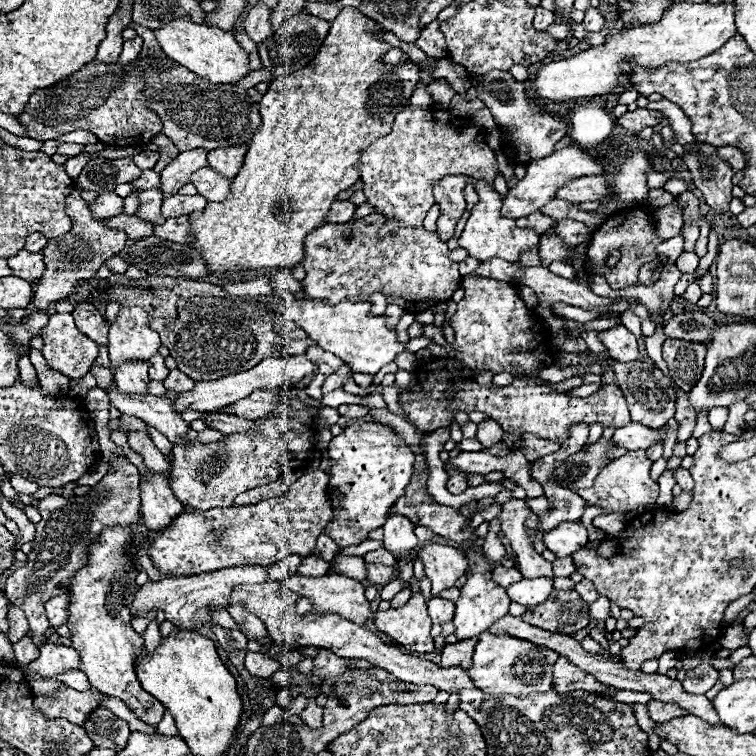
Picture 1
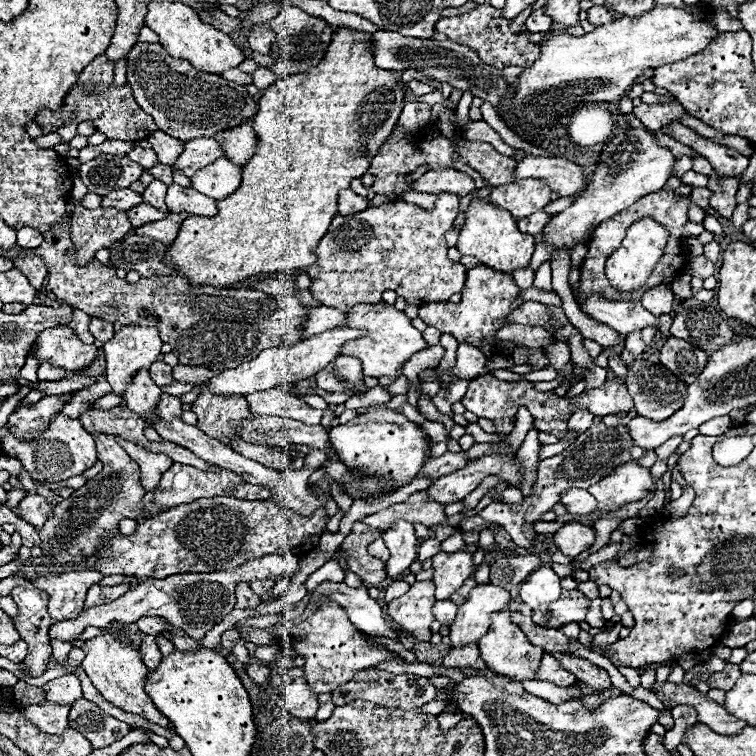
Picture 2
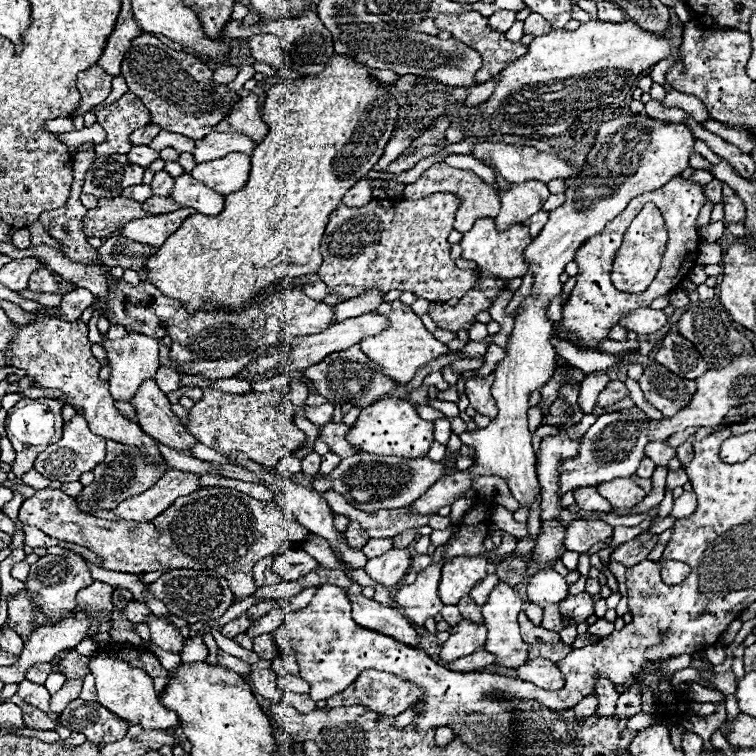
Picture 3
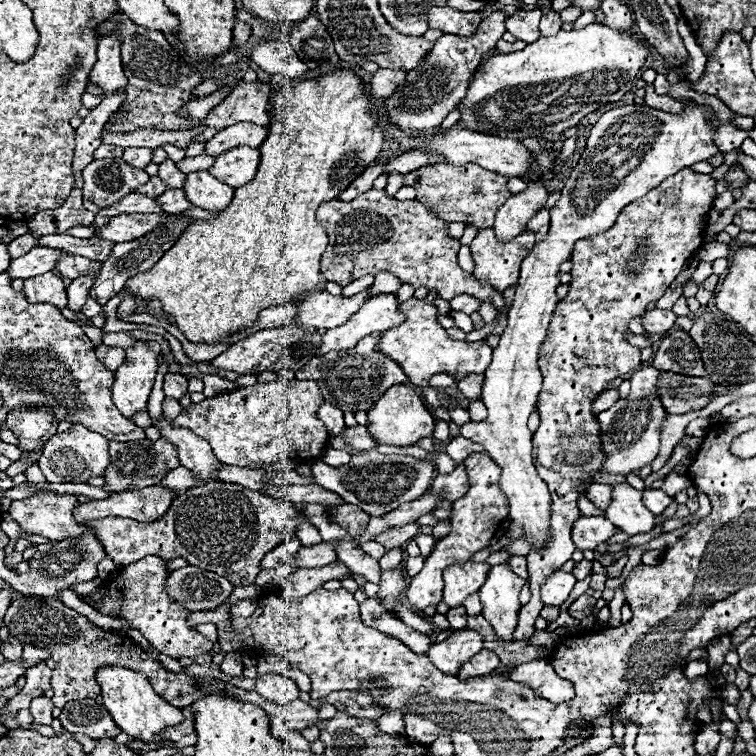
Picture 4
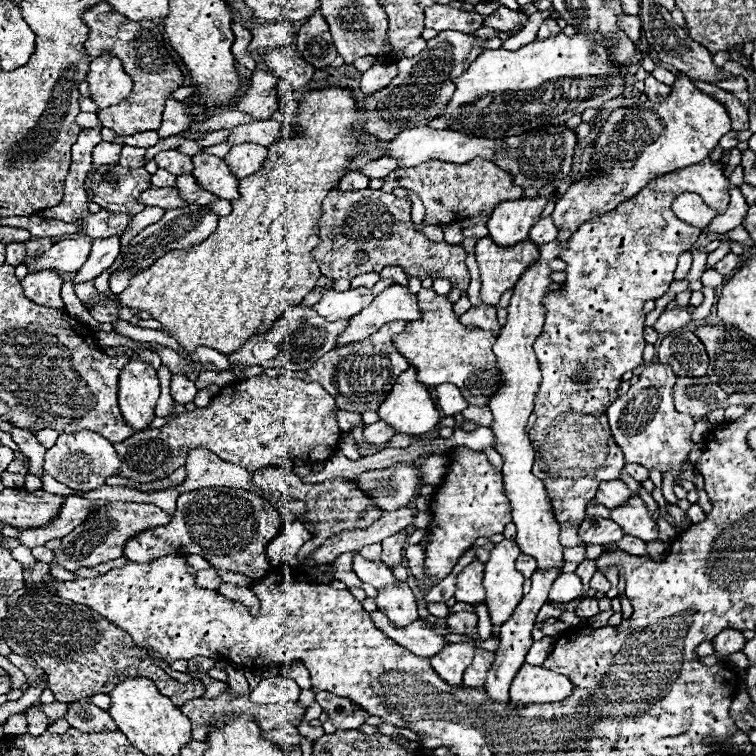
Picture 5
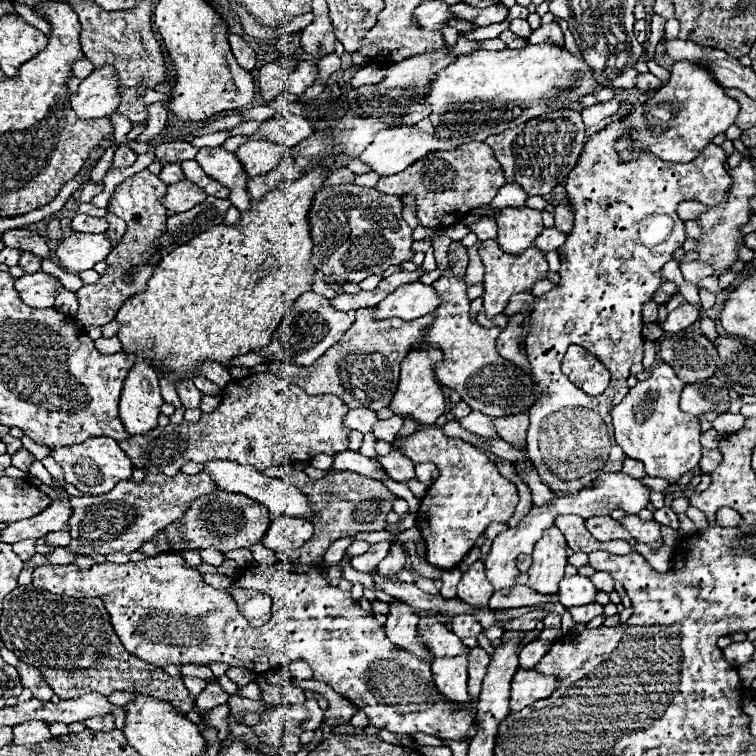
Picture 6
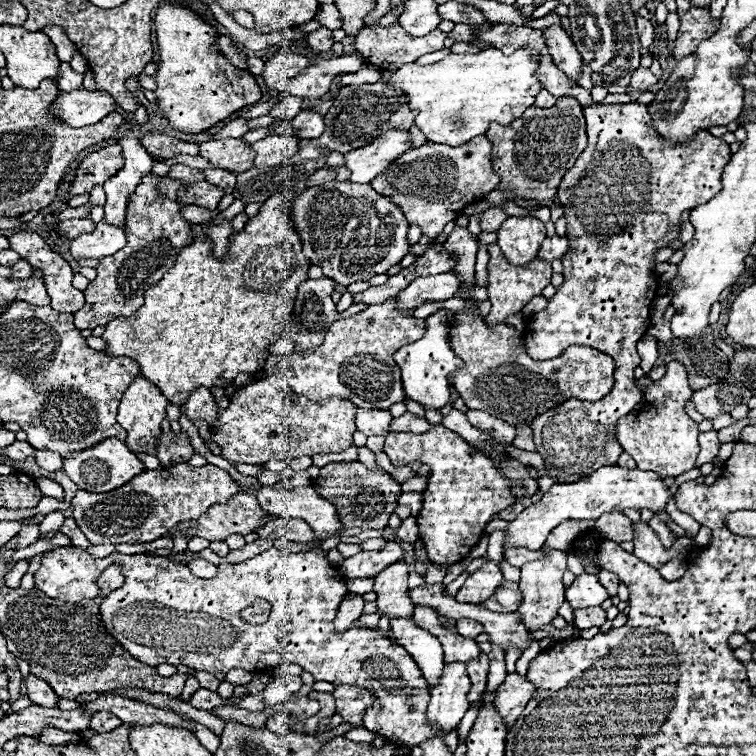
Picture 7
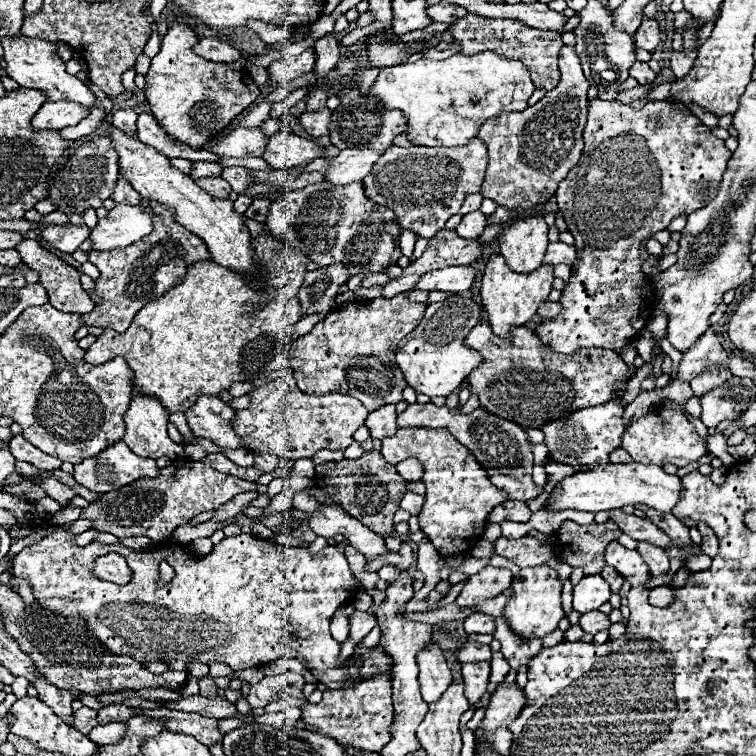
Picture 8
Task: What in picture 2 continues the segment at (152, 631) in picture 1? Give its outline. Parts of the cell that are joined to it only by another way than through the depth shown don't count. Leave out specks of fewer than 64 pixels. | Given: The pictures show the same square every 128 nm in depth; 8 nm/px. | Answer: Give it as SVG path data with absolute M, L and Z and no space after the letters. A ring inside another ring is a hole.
M142 634L142 644L140 644L140 656L144 660L144 666L148 670L154 670L162 658L160 648L156 644L156 636L152 634Z

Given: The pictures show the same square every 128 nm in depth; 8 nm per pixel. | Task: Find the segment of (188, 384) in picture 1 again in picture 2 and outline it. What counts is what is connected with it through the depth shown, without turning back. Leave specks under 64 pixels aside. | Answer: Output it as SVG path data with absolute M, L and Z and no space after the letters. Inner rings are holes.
M174 366L174 380L176 382L186 382L186 384L202 384L202 382L208 382L214 372L208 370L208 368L194 368L194 366Z

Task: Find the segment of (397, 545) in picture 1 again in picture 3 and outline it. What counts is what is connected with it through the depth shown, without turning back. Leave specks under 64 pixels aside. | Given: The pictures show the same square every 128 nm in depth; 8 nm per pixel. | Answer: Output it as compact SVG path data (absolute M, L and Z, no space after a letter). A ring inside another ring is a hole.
M392 548L388 554L378 556L376 560L368 560L368 564L364 566L364 570L378 584L388 586L388 588L394 588L406 576L406 572L408 572L408 568L412 564L410 558L412 556L408 554L408 548L404 548L404 550Z

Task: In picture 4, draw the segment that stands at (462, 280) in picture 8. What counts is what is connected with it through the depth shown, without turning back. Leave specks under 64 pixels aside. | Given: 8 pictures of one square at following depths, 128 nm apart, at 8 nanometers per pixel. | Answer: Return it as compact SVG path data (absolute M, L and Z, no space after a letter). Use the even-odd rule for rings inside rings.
M380 294L374 298L368 298L364 306L356 314L352 314L342 326L326 330L322 334L318 354L326 354L330 350L352 348L364 336L386 332L388 328L402 324L402 320L404 320L404 314L398 312L394 294Z

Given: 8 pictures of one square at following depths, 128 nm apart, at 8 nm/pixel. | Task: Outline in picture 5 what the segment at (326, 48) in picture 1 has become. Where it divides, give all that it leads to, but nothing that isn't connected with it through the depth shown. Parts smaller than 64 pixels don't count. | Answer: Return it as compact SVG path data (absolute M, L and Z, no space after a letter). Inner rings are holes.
M324 86L324 88L314 88L310 92L304 92L304 96L298 100L298 114L296 114L296 120L294 120L296 136L294 138L280 138L278 142L270 144L268 146L268 156L266 156L266 160L262 164L262 170L258 170L254 176L248 176L248 178L244 178L244 180L238 182L240 198L230 202L232 204L230 216L220 218L218 228L206 240L202 240L200 244L196 244L192 248L184 248L184 250L172 250L172 252L164 254L162 258L158 258L152 264L152 268L144 270L142 274L136 274L130 280L130 286L120 294L120 300L130 310L148 310L152 314L152 318L156 318L164 328L168 328L168 334L172 334L184 350L194 352L200 346L212 346L212 348L216 348L218 352L224 352L224 354L236 352L236 348L240 348L240 344L244 344L244 340L248 340L248 336L252 336L256 332L268 330L288 308L298 306L302 302L302 298L308 296L316 288L316 282L320 278L320 264L312 256L312 250L318 246L320 204L322 204L324 196L328 194L328 190L336 188L336 184L348 172L348 164L344 164L344 162L354 160L362 152L362 148L364 148L364 144L360 144L358 142L358 136L356 136L358 134L358 130L356 130L358 110L356 108L358 106L356 106L356 100L354 100L352 92L348 88L342 88L342 86Z

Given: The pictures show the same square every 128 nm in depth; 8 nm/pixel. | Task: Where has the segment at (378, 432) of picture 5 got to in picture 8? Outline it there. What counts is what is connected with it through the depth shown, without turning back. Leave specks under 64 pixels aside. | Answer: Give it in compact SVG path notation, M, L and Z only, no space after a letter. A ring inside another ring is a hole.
M410 404L404 412L398 414L398 428L428 428L438 430L446 428L460 440L466 448L472 450L476 460L488 470L490 480L496 488L508 494L510 500L530 500L542 494L542 488L538 488L532 482L532 468L534 468L534 456L530 452L532 442L526 436L526 430L518 424L512 424L504 418L492 416L490 412L484 412L484 408L476 408L472 414L462 414L460 410L452 410L434 404Z

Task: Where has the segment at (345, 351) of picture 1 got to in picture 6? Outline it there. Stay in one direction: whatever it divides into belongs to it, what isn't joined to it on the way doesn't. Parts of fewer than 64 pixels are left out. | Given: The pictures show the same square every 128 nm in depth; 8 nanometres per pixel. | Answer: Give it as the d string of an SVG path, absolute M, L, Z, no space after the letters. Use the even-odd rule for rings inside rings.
M450 270L450 278L432 282L432 288L436 288L436 294L440 296L440 306L436 308L434 322L424 328L424 338L414 344L414 348L436 346L444 354L444 360L436 362L434 366L436 380L452 390L458 390L462 400L472 410L480 410L488 416L502 418L526 412L536 402L536 384L532 376L522 374L520 368L516 368L496 352L496 338L500 334L500 328L486 330L470 320L466 282L458 280Z

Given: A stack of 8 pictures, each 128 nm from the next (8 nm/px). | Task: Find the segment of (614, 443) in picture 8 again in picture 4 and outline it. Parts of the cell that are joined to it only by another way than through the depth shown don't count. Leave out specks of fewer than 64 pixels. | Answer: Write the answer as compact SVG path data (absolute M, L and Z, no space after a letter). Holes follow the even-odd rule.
M690 168L680 170L676 176L670 176L664 180L658 188L648 192L646 196L634 200L630 206L622 210L622 214L616 220L616 226L612 226L608 232L590 236L586 240L578 240L574 244L572 252L572 282L570 292L564 300L558 302L554 316L550 320L548 338L540 346L540 368L544 376L544 386L538 398L538 412L540 412L540 428L534 432L534 460L538 476L548 484L550 488L550 540L542 548L532 548L526 556L528 560L528 572L530 572L530 590L532 598L530 602L520 610L518 614L518 626L514 632L514 640L528 644L528 636L534 632L534 620L540 616L540 610L544 604L540 604L540 584L556 572L556 568L562 568L566 560L572 558L572 538L570 530L572 524L580 518L580 510L576 506L576 500L582 494L576 494L574 488L588 482L592 474L598 472L604 454L600 450L600 432L598 432L598 420L590 412L592 402L598 398L602 388L612 382L618 376L624 376L626 372L634 372L640 366L640 348L628 344L624 340L624 330L628 330L628 322L634 316L640 316L646 306L654 300L660 300L668 286L674 282L674 278L682 272L684 264L692 258L692 254L702 246L702 236L706 228L706 214L712 208L716 196L716 180L708 174L696 174ZM646 238L646 262L634 278L628 278L626 264L636 250L636 240Z

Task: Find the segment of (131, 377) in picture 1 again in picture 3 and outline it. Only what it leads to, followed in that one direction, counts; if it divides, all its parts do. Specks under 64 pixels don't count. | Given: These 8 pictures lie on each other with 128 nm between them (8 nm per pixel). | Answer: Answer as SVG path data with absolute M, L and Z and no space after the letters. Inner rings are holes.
M152 378L144 380L130 404L138 410L138 424L146 434L170 448L190 454L188 446L196 444L196 438L178 422L178 416L170 410L168 398Z

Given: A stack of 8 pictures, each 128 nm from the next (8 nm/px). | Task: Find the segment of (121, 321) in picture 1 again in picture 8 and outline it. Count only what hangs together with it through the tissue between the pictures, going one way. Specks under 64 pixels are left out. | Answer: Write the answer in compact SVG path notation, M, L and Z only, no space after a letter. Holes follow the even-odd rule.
M134 394L132 402L124 414L124 422L126 422L126 436L124 442L128 444L128 448L132 452L136 452L142 458L160 458L160 456L168 456L170 460L180 460L184 458L184 446L182 444L174 444L168 438L166 426L168 426L168 412L166 408L160 404L158 398L154 396L144 396L144 394Z

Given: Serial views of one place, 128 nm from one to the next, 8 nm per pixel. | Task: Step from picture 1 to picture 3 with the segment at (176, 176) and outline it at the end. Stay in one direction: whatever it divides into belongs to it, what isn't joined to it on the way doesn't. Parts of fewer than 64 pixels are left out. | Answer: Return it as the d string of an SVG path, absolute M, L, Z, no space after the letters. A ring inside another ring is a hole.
M210 132L208 136L196 140L192 158L196 164L202 164L204 160L216 160L216 156L228 156L228 152L250 154L250 150L254 150L254 146L256 144L244 134Z

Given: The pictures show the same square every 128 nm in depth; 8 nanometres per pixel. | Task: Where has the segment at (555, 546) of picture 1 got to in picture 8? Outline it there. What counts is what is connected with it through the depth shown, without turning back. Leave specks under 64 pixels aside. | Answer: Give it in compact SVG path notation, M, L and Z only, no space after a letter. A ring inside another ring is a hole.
M610 510L610 522L614 522L624 534L628 534L634 540L646 540L652 544L658 544L662 548L672 546L672 540L662 532L656 524L652 524L646 518L638 518L634 514L626 514L622 510Z

